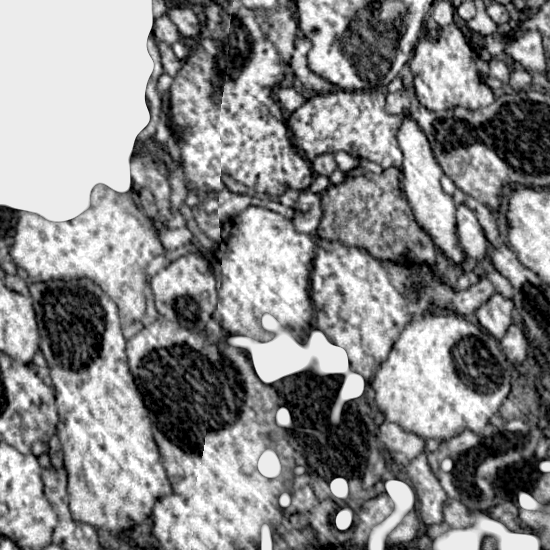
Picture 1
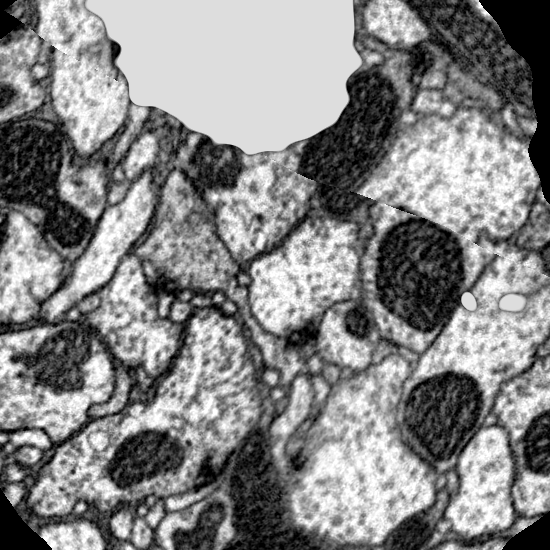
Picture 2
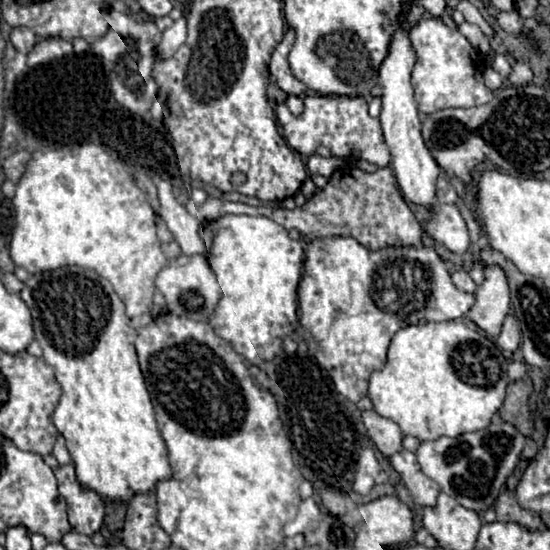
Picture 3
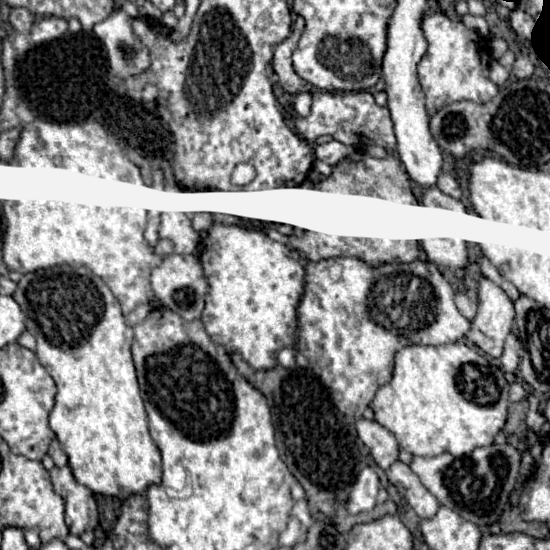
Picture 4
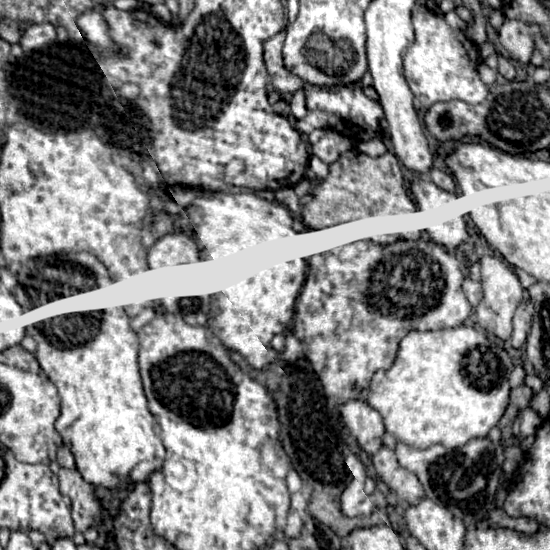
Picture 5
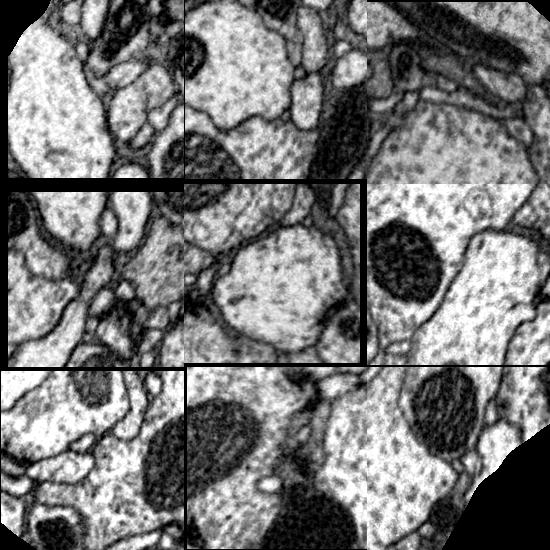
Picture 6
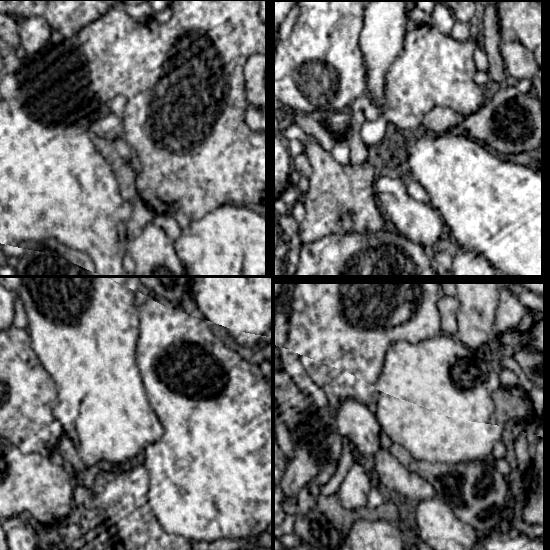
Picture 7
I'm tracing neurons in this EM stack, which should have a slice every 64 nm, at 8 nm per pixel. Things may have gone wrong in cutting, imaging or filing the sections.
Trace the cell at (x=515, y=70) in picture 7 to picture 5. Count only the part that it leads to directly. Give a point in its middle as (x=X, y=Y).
(x=516, y=37)

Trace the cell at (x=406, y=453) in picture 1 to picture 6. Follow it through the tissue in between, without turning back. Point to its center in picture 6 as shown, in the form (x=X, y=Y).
(x=306, y=96)

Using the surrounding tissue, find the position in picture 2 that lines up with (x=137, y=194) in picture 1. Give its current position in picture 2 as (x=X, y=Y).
(x=301, y=448)

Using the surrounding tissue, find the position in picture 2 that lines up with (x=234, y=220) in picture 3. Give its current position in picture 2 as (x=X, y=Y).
(x=274, y=332)

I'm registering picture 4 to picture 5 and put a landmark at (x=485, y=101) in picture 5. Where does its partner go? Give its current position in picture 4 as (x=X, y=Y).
(x=496, y=100)

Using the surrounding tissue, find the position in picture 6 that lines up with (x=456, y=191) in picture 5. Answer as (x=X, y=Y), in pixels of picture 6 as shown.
(x=106, y=200)

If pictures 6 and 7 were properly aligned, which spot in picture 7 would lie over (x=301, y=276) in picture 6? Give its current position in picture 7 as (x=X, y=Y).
(x=232, y=294)

